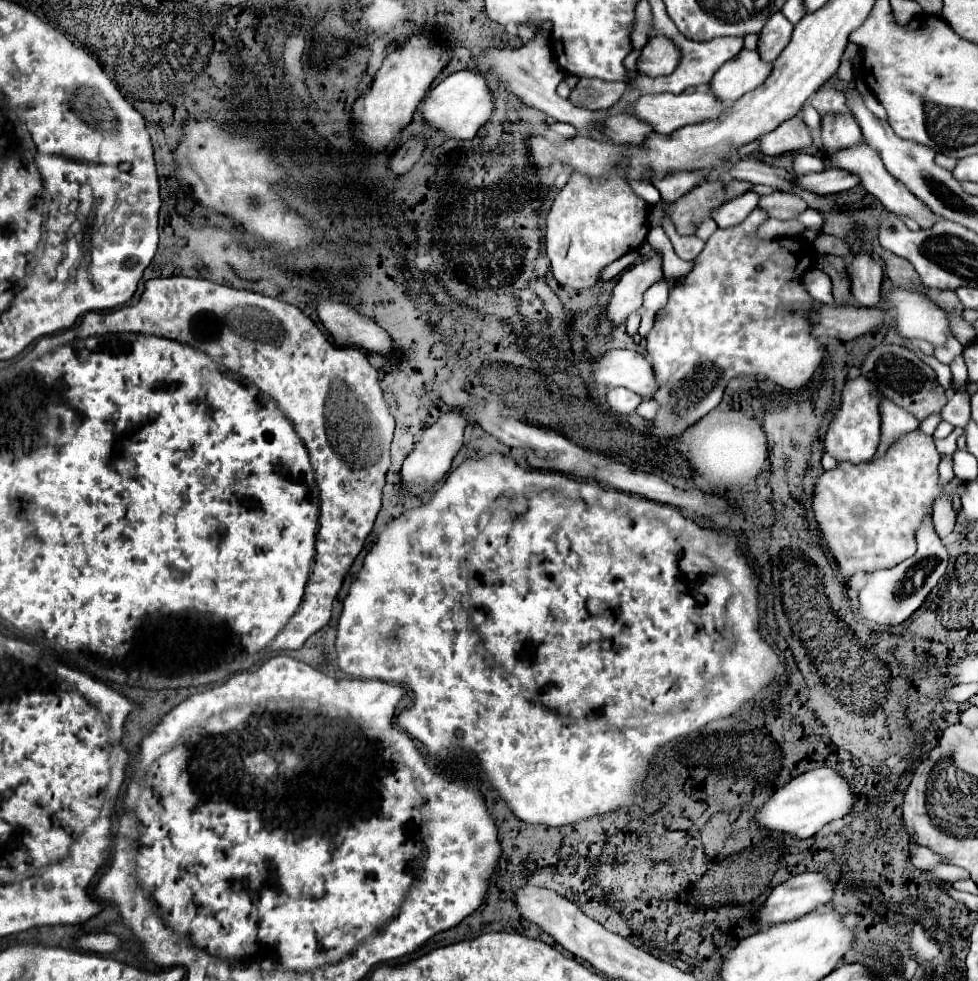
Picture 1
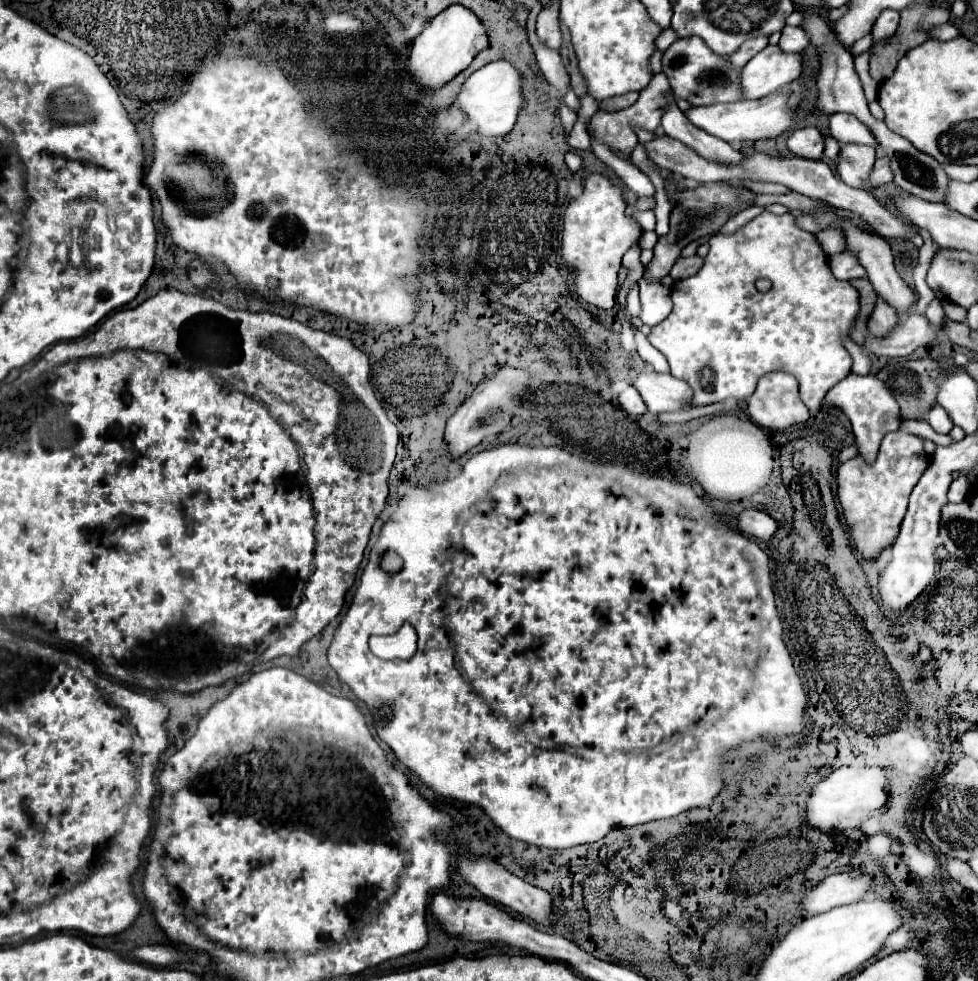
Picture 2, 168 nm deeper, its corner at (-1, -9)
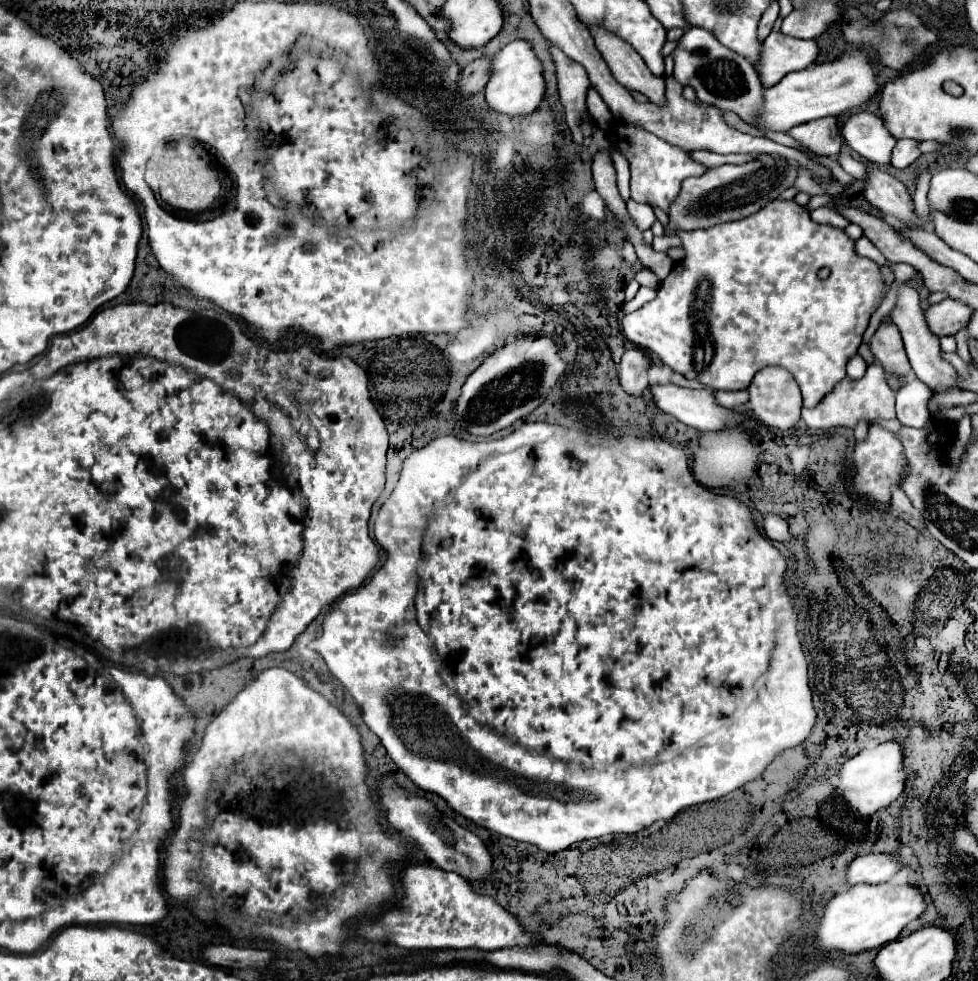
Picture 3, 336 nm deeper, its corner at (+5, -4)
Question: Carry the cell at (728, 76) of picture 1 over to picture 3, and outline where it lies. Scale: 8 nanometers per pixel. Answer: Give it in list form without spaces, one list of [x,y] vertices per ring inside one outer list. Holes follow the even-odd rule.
[[[773,31],[763,41],[759,61],[755,63],[763,87],[779,83],[791,71],[801,71],[809,67],[815,61],[817,51],[819,47],[815,41],[803,41]]]

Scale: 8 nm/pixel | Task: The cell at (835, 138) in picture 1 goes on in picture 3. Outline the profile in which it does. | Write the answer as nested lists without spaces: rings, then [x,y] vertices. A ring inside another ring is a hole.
[[[869,163],[863,185],[863,197],[881,213],[893,215],[899,221],[905,221],[905,225],[919,225],[913,217],[913,201],[905,185]]]

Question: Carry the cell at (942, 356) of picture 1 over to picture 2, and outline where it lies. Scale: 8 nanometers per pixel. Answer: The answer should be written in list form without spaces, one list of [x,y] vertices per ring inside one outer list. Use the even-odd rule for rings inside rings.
[[[931,300],[931,304],[925,308],[925,316],[931,320],[931,324],[937,324],[939,326],[943,322],[943,318],[945,318],[941,300]]]

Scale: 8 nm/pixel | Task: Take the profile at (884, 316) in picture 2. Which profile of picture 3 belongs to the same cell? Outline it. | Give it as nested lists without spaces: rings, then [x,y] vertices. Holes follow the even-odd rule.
[[[881,321],[875,335],[871,337],[869,347],[885,371],[905,377],[905,379],[913,377],[913,369],[905,355],[901,333],[899,333],[897,325],[893,325],[891,321]]]

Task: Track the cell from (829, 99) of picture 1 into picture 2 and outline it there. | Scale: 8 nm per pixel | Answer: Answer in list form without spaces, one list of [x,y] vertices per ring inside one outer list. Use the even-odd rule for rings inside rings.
[[[831,114],[829,128],[831,128],[831,136],[841,146],[863,144],[863,146],[873,146],[875,150],[879,150],[879,142],[875,140],[873,132],[853,114]]]

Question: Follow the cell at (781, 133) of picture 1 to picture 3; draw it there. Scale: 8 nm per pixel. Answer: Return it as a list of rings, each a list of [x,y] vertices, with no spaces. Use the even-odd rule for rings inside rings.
[[[823,117],[815,121],[807,121],[803,125],[795,125],[787,131],[795,141],[813,151],[815,155],[835,157],[841,151],[841,135],[837,129],[835,117]]]

